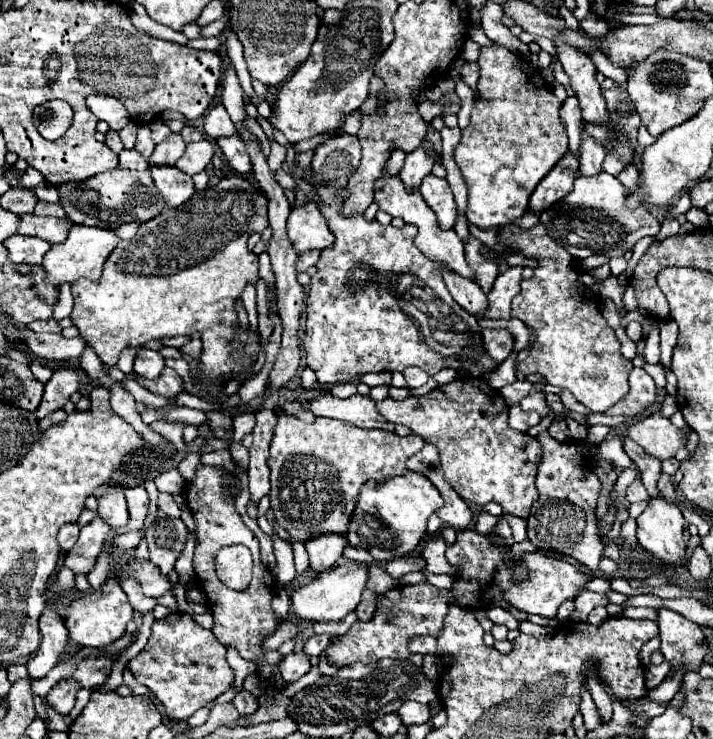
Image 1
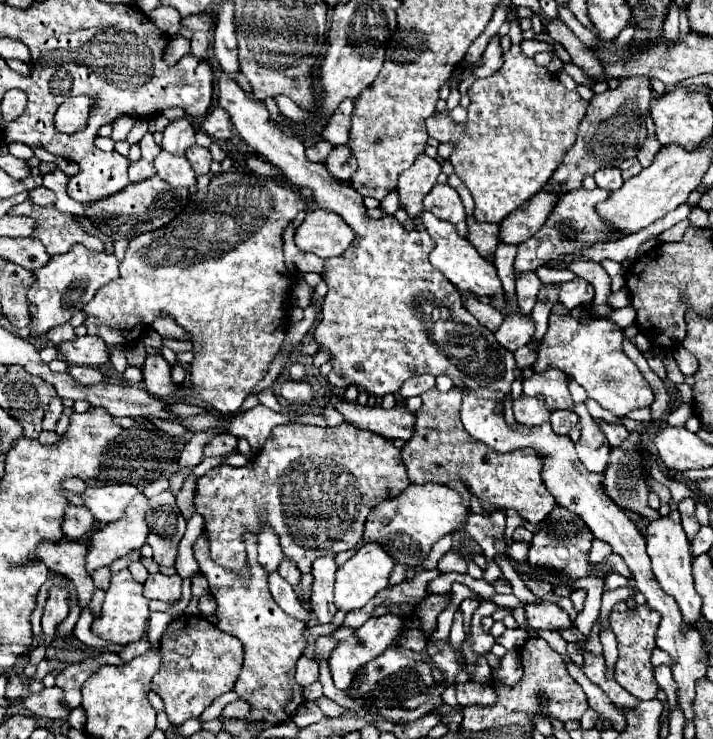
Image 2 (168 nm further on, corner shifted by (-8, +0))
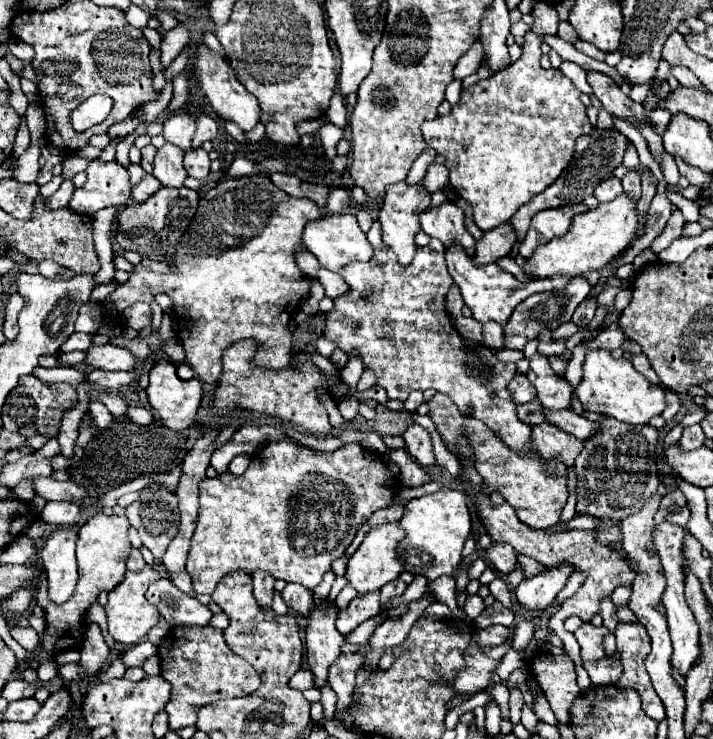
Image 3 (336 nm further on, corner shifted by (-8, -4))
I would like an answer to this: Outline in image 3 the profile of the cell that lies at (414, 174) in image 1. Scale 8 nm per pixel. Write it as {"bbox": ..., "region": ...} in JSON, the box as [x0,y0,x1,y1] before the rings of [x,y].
{"bbox":[380,182,430,266],"region":[[[400,182],[396,186],[388,186],[388,198],[384,198],[384,204],[380,208],[380,222],[382,222],[382,240],[386,246],[390,246],[396,256],[400,258],[400,264],[406,266],[406,262],[412,262],[414,258],[414,236],[420,230],[418,214],[430,206],[430,192],[424,188],[422,182],[418,184],[406,184]]]}

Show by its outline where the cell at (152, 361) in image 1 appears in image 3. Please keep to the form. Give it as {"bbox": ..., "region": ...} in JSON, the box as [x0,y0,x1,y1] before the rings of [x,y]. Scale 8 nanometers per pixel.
{"bbox":[146,360,202,430],"region":[[[160,360],[154,364],[154,368],[150,370],[150,384],[146,392],[148,392],[148,402],[156,412],[156,418],[160,418],[172,430],[188,428],[194,422],[194,416],[202,402],[202,384],[196,378],[188,382],[180,380],[176,374],[176,366],[170,360]]]}

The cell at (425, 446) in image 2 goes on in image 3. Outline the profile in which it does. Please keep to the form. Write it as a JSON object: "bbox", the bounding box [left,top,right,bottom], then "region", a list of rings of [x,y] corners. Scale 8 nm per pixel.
{"bbox":[426,394,568,528],"region":[[[436,394],[432,400],[426,402],[430,408],[430,418],[436,424],[438,434],[442,436],[442,442],[448,448],[454,448],[460,438],[466,438],[470,442],[470,448],[474,452],[474,470],[482,476],[482,494],[490,496],[492,492],[498,492],[504,496],[504,500],[516,510],[518,518],[530,526],[530,528],[550,528],[560,520],[560,512],[568,500],[566,490],[566,478],[548,478],[544,474],[544,466],[540,462],[528,462],[528,458],[520,458],[520,454],[512,454],[500,438],[492,434],[482,422],[476,422],[476,418],[468,418],[456,410],[456,404],[444,396]]]}

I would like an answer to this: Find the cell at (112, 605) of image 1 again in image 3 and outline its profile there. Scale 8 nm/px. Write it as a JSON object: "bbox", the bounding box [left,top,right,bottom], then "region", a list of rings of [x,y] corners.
{"bbox":[106,566,160,646],"region":[[[146,566],[146,570],[140,572],[140,574],[126,572],[124,580],[110,590],[108,604],[106,604],[106,616],[108,616],[108,632],[112,634],[112,638],[116,642],[120,642],[124,646],[136,646],[140,640],[144,640],[148,630],[158,622],[160,614],[158,614],[156,606],[148,604],[146,598],[144,598],[150,582],[154,582],[156,578],[160,578],[158,572]]]}

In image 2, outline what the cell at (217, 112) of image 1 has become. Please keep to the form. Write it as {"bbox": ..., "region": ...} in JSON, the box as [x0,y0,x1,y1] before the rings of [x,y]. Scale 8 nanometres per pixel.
{"bbox":[200,106,232,140],"region":[[[218,106],[214,110],[210,110],[204,118],[204,122],[200,124],[200,128],[212,138],[212,140],[228,140],[232,136],[232,122],[230,116]]]}

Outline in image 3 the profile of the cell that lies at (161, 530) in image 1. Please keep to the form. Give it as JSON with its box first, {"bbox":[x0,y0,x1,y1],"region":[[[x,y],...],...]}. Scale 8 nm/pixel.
{"bbox":[126,490,180,560],"region":[[[166,490],[148,492],[126,508],[126,516],[138,530],[142,544],[154,554],[156,560],[162,560],[180,526],[176,494]]]}

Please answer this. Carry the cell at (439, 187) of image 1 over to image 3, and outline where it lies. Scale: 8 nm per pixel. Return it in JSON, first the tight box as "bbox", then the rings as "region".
{"bbox":[420,202,476,256],"region":[[[444,202],[440,206],[432,206],[420,214],[420,226],[422,230],[442,240],[444,246],[450,242],[458,242],[468,256],[474,256],[476,240],[464,226],[464,212],[454,202]]]}

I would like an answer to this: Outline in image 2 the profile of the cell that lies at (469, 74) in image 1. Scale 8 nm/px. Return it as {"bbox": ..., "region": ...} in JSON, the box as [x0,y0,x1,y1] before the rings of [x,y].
{"bbox":[472,34,502,78],"region":[[[494,34],[490,38],[490,44],[484,52],[484,56],[476,62],[476,68],[472,70],[474,76],[478,78],[486,78],[486,76],[492,76],[496,70],[500,70],[502,66],[502,46],[500,46],[500,34]]]}

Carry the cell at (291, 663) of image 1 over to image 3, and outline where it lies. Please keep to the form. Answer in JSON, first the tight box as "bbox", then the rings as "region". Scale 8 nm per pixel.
{"bbox":[290,670,314,690],"region":[[[298,670],[292,678],[290,678],[290,686],[296,690],[308,690],[314,686],[314,674],[310,670]]]}

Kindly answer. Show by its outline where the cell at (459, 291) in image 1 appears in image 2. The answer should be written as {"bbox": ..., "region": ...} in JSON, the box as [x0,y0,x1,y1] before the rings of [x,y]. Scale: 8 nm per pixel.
{"bbox":[462,294,504,332],"region":[[[464,294],[462,298],[466,300],[466,308],[468,308],[468,312],[470,312],[480,324],[484,324],[484,326],[486,326],[488,330],[492,330],[492,332],[498,330],[498,326],[500,326],[502,320],[504,320],[502,312],[498,312],[498,310],[492,308],[492,306],[484,306],[484,304],[480,304],[478,298],[472,296],[472,294]]]}

